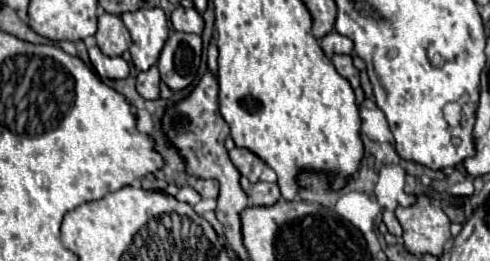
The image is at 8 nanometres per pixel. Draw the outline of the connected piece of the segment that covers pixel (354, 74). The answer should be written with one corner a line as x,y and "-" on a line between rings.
332,56
332,64
334,64
336,72
352,84
352,88
358,88
358,86
360,86
358,70
354,68
354,64
352,64
352,58
350,58
350,56

